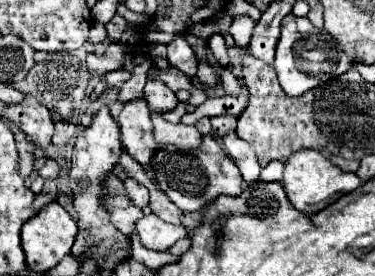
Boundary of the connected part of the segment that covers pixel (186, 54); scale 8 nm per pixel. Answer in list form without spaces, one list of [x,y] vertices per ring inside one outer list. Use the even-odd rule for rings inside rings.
[[[178,35],[170,45],[168,45],[168,63],[178,67],[182,73],[186,73],[186,77],[192,81],[198,69],[198,57],[194,53],[194,49],[186,43],[186,39],[182,35]]]

